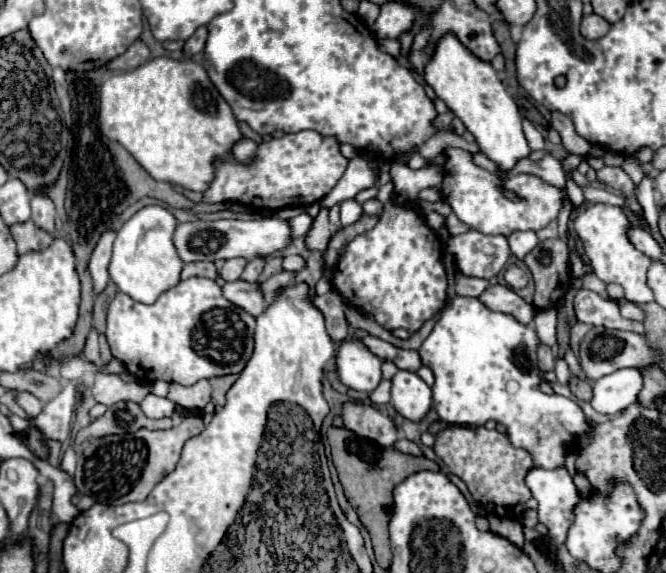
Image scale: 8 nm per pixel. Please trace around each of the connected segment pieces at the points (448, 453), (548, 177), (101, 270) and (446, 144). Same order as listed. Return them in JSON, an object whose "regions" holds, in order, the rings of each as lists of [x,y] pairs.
{"regions":[[[[448,426],[436,434],[432,450],[446,464],[450,474],[456,474],[466,482],[468,490],[482,506],[496,510],[496,514],[504,518],[522,518],[520,514],[526,510],[526,502],[532,498],[528,486],[524,484],[524,476],[532,468],[532,456],[526,450],[514,448],[506,434],[484,426]]],[[[544,154],[544,158],[538,162],[526,158],[526,160],[518,162],[518,166],[510,174],[532,174],[532,176],[542,178],[546,184],[552,184],[554,188],[566,190],[566,172],[564,172],[560,160],[556,160],[550,154]]],[[[106,230],[94,252],[92,252],[92,258],[90,258],[90,264],[88,264],[88,272],[90,272],[90,278],[92,278],[92,284],[94,284],[94,294],[100,294],[110,278],[108,278],[108,264],[110,264],[110,256],[112,256],[112,242],[114,242],[114,232],[112,230]]],[[[440,128],[438,132],[434,132],[422,146],[418,146],[418,152],[424,158],[434,158],[440,152],[448,150],[448,148],[464,148],[468,152],[478,152],[478,144],[476,142],[464,142],[462,136],[454,134],[448,128]]]]}

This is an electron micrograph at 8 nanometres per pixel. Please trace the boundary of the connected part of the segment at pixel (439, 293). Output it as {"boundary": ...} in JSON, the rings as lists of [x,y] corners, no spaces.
{"boundary":[[[392,180],[378,186],[376,198],[384,204],[380,220],[372,230],[358,234],[352,242],[348,242],[344,256],[336,264],[336,288],[350,306],[356,306],[374,316],[374,320],[386,330],[406,328],[410,334],[414,334],[426,320],[430,320],[446,306],[448,276],[442,264],[442,246],[436,232],[426,226],[426,218],[418,210],[414,210],[412,206],[396,204],[392,200]]]}

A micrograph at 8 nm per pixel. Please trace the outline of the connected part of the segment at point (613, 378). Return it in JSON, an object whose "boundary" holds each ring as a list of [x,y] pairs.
{"boundary":[[[622,368],[594,382],[596,396],[592,398],[592,408],[600,414],[616,414],[638,402],[638,392],[642,388],[642,376],[636,368]]]}

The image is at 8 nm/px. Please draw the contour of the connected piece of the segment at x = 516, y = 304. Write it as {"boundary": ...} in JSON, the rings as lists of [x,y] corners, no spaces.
{"boundary":[[[502,284],[488,286],[478,296],[478,300],[484,306],[488,306],[490,310],[494,310],[494,312],[502,312],[502,314],[514,316],[522,324],[530,324],[532,318],[536,316],[536,310],[534,310],[532,304],[524,302],[516,292],[512,292],[508,286],[502,286]]]}

